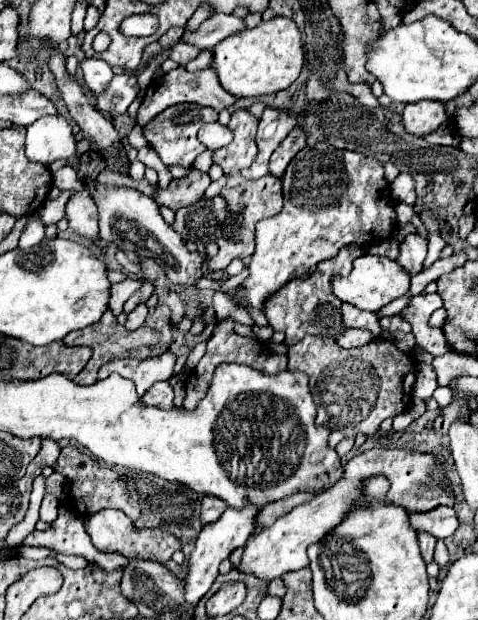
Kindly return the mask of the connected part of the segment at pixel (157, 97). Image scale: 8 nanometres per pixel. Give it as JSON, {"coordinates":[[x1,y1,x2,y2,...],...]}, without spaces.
{"coordinates":[[178,67,170,73,164,73,160,75,160,79,154,79,150,85,148,85,148,93,144,95,144,101,138,109,138,115,136,115,136,123,138,125,146,125,148,121,152,121,158,113,162,113,164,109,172,107,172,105,178,105,178,103,198,103,198,105,210,105,214,107,216,111,232,105,236,101,234,95,230,95,228,91,224,91,224,87,220,87,220,81,216,79,216,71,212,69,202,69,202,71,196,71,196,73,190,73,186,71,184,67]]}

